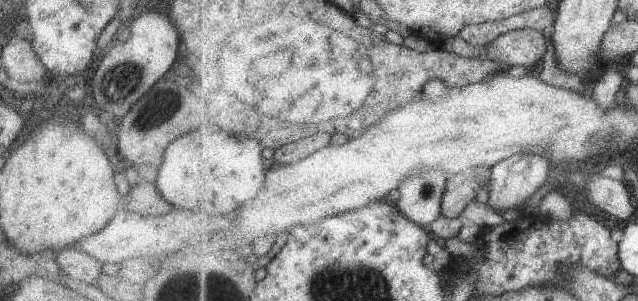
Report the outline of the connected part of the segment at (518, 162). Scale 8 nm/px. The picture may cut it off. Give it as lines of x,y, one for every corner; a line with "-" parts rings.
521,153
505,159
493,168
490,204
497,212
518,208
531,200
550,180
553,162
548,155

